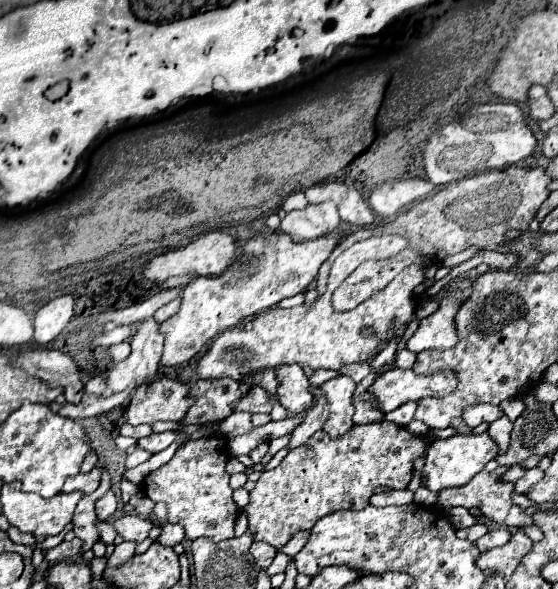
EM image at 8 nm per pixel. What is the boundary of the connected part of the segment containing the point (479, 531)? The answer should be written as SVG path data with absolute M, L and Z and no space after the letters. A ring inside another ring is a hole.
M474 524L472 528L464 528L464 530L458 530L456 532L456 536L460 536L460 538L468 538L468 540L472 540L472 542L476 542L480 536L484 536L488 532L488 526L486 524Z

